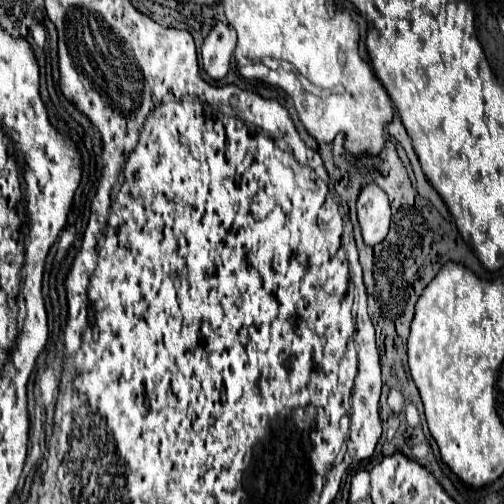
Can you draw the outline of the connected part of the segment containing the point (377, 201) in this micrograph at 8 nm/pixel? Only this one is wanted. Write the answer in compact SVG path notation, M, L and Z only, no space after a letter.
M366 185L358 195L358 223L366 245L378 245L388 235L390 203L378 185Z

